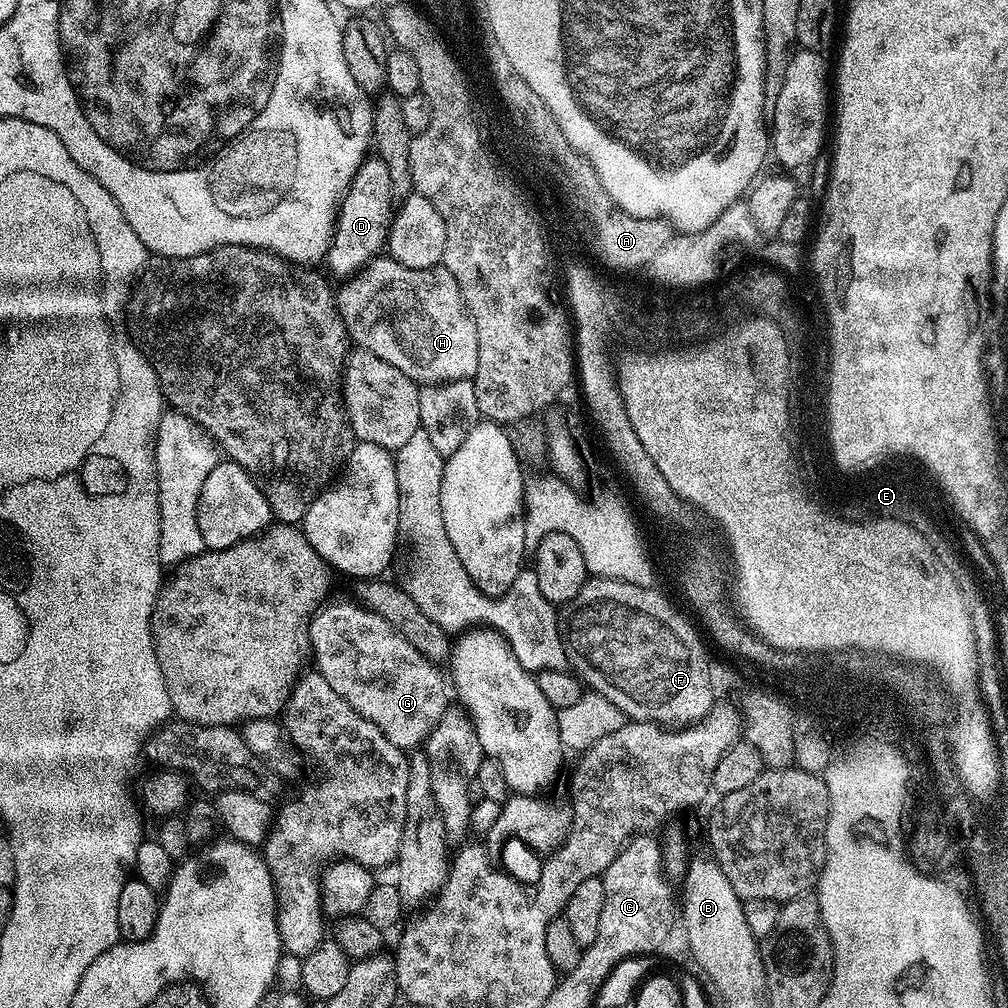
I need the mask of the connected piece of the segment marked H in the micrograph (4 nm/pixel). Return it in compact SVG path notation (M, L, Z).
M384 254L372 260L352 276L347 277L341 284L344 285L336 292L336 305L353 345L364 348L370 354L382 358L382 362L390 362L390 366L402 370L402 374L406 374L406 378L410 378L418 386L452 385L456 381L472 380L475 377L478 370L478 330L474 330L474 322L464 305L462 290L458 290L458 282L454 282L454 274L450 274L450 270L446 270L443 266L435 268L402 266L397 260L392 259L391 255Z

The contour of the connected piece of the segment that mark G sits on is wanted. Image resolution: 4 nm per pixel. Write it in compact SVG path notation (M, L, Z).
M340 600L337 604L325 603L309 620L308 639L311 655L316 655L315 671L320 672L322 678L330 682L330 687L346 698L346 702L350 702L350 706L354 706L362 718L374 722L374 726L378 726L378 730L382 730L382 734L386 734L394 746L405 750L419 749L442 718L443 712L450 707L449 681L445 673L443 676L437 665L418 654L418 650L414 650L414 646L410 646L410 642L406 642L406 638L402 638L402 634L398 634L390 622L386 622L386 618L363 603L355 603L351 604L348 600Z

